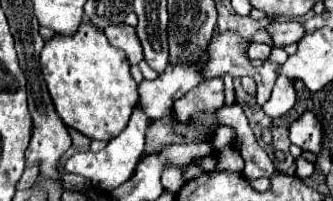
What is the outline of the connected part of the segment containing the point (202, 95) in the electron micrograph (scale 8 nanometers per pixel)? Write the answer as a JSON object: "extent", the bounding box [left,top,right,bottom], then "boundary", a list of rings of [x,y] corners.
{"extent":[173,79,225,125],"boundary":[[[211,79],[211,83],[203,83],[203,87],[195,87],[187,95],[175,99],[173,115],[177,123],[189,125],[195,113],[215,113],[225,105],[223,81]]]}

